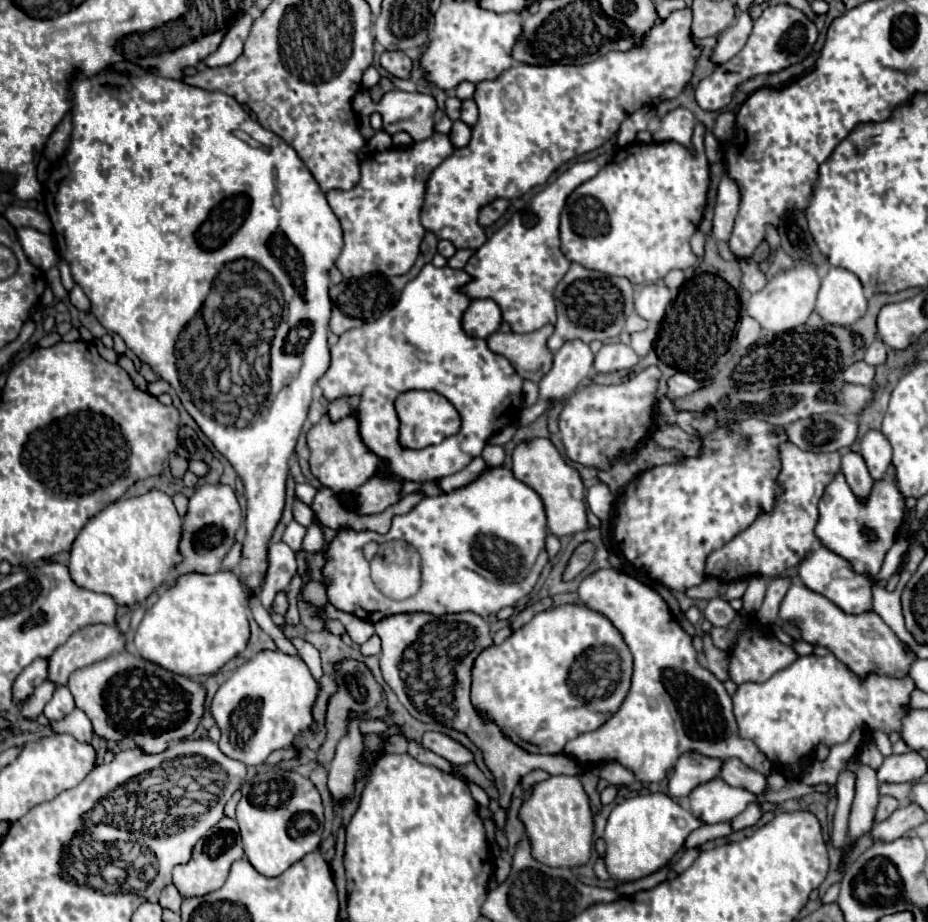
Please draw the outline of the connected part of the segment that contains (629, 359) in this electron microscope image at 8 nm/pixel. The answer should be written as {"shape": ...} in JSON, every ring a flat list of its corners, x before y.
{"shape":[[606,343,594,357,594,369,598,373,612,373,620,369,632,369,640,357,624,343]]}

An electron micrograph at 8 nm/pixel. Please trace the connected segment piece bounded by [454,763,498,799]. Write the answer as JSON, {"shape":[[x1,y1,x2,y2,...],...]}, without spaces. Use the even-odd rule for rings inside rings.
{"shape":[[468,763,468,765,460,765,460,767,456,767,456,773,454,773,454,775,460,777,462,781,466,781,466,783,476,783,478,787,482,787,482,789,488,793,490,799,496,799,496,797,498,797,494,783,488,781,488,779,482,775,482,771,480,771,474,763]]}

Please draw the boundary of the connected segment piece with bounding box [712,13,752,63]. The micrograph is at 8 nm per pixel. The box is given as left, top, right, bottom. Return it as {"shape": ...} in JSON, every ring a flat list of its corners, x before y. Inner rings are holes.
{"shape":[[740,13,740,17,736,19,736,25,728,27,726,31,720,33,718,37,718,47,714,51,714,61,716,63,726,63,728,59,732,59,748,41,748,35,752,31,752,19,748,13]]}

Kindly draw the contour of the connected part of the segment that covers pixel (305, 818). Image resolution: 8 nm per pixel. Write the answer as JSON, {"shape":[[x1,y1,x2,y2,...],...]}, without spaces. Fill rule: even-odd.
{"shape":[[272,769,242,785,236,821,246,849,246,859,266,877,282,875,292,863,318,849,324,831,324,805,318,789,296,771]]}

